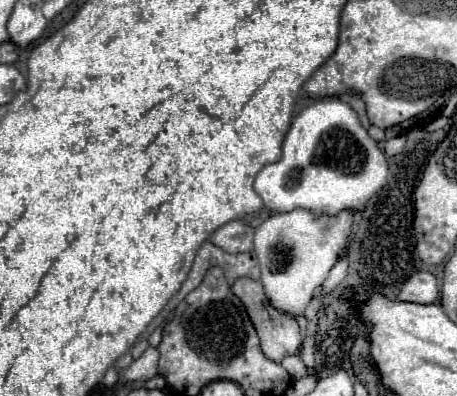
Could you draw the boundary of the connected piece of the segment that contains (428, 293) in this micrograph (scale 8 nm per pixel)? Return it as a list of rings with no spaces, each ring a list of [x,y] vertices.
[[[426,271],[414,273],[400,289],[396,301],[412,301],[412,303],[420,303],[420,305],[436,303],[438,301],[438,289],[436,289],[434,275],[426,273]]]

